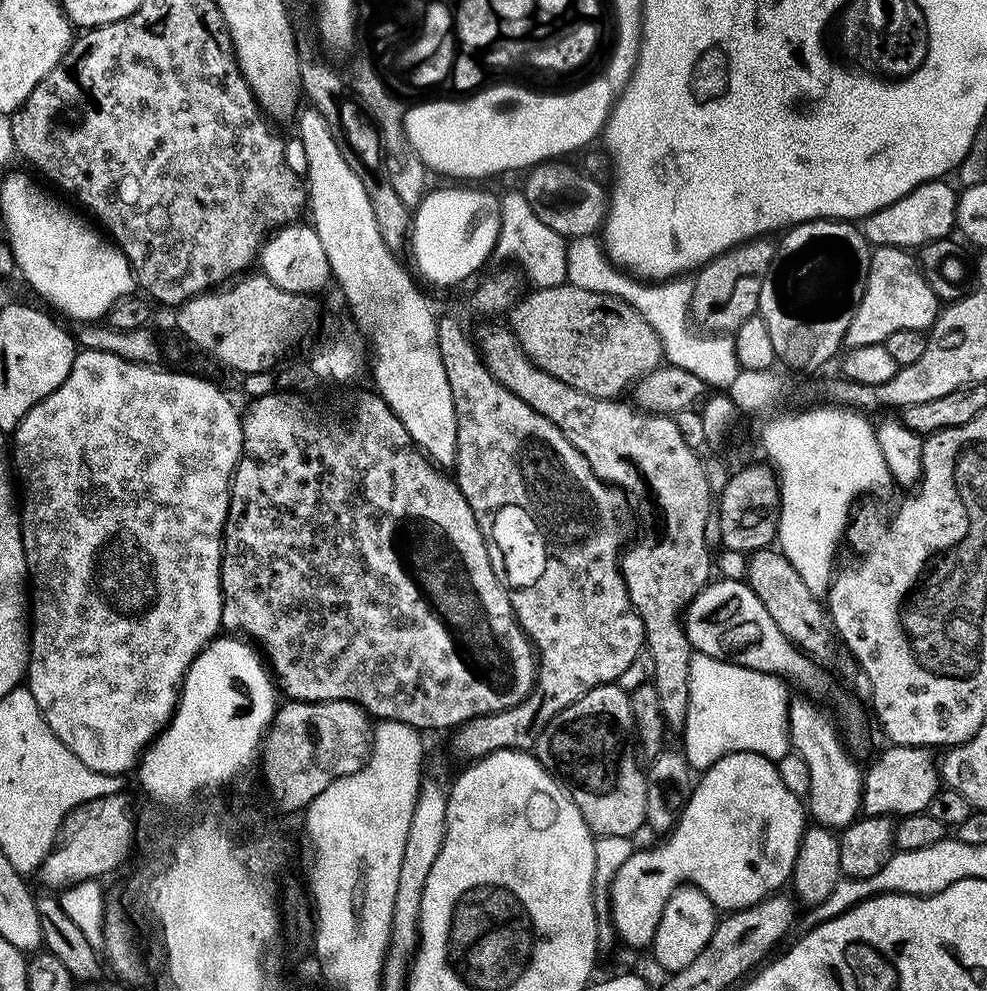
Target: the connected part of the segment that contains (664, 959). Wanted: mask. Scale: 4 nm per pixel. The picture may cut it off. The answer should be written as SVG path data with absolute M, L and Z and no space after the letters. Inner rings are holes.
M689 883L673 888L669 900L664 904L660 921L651 933L650 950L653 958L668 974L690 966L690 962L698 958L706 942L710 942L717 923L718 909L700 888Z

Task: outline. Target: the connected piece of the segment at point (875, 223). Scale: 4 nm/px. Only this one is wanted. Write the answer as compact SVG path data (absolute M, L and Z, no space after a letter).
M945 179L931 180L898 198L898 202L890 202L890 206L882 206L882 210L874 210L874 214L864 217L862 231L865 239L873 249L907 248L920 250L925 244L938 239L947 239L955 229L958 194Z

